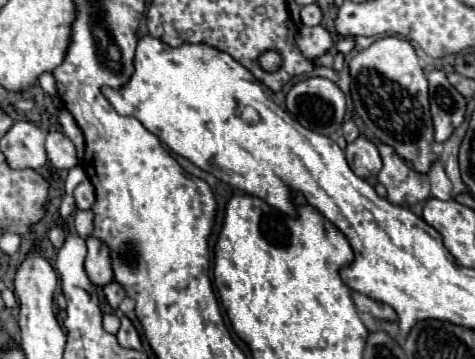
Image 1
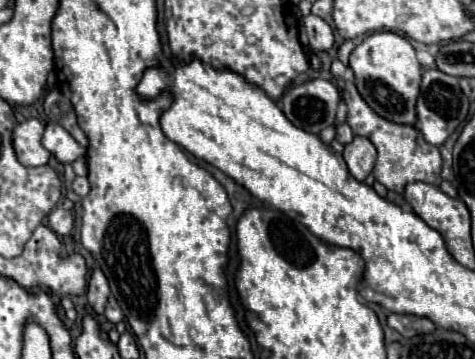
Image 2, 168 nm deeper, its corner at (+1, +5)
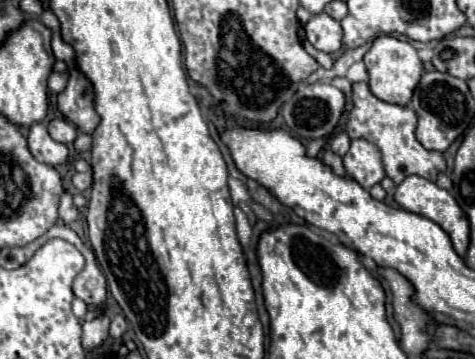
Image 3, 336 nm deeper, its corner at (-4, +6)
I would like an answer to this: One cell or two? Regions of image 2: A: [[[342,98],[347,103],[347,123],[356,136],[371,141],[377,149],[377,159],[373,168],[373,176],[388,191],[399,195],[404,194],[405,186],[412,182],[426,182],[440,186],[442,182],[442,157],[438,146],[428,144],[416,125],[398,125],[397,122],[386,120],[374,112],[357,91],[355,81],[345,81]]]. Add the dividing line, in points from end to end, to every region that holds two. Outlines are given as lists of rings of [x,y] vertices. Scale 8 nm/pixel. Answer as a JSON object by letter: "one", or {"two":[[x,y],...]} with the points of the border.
{"A":"one"}

